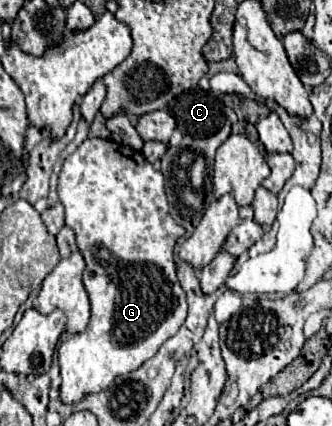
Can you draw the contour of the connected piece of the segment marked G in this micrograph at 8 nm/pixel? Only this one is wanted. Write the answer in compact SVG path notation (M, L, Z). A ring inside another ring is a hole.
M87 138L63 164L61 172L59 172L59 186L57 186L57 194L59 194L59 202L65 206L65 224L69 224L73 230L75 230L75 240L77 240L77 248L79 252L83 254L85 262L87 262L87 268L83 272L83 284L85 284L85 290L91 298L91 320L89 320L89 326L79 332L79 334L73 334L69 336L61 346L59 346L59 366L61 366L61 400L65 404L71 404L71 402L79 402L85 394L89 392L99 392L99 390L105 390L117 376L123 376L123 374L129 374L133 370L137 370L143 362L147 362L149 358L155 356L155 352L159 350L159 346L171 338L179 328L181 324L185 322L187 318L187 294L183 292L179 280L177 280L177 272L175 272L175 262L173 262L173 248L175 248L175 242L185 234L185 228L179 226L173 216L169 214L169 202L167 202L167 194L165 194L165 178L161 174L161 170L155 170L153 164L137 150L129 148L129 146L123 146L123 144L117 144L113 140L103 140L103 138Z

